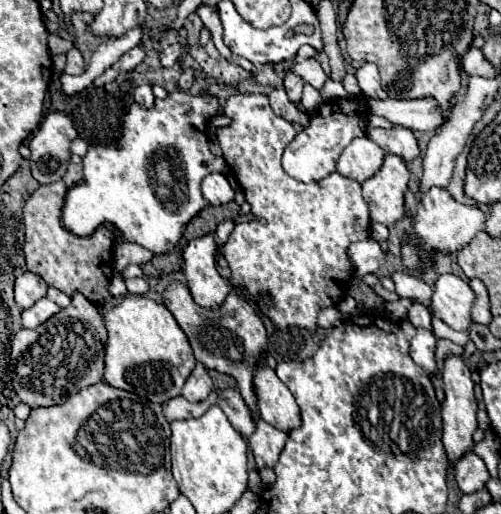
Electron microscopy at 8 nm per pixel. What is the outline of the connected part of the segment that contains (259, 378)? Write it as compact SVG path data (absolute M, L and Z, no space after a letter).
M268 365L254 373L254 393L258 399L260 419L286 433L300 425L300 409L294 395Z

